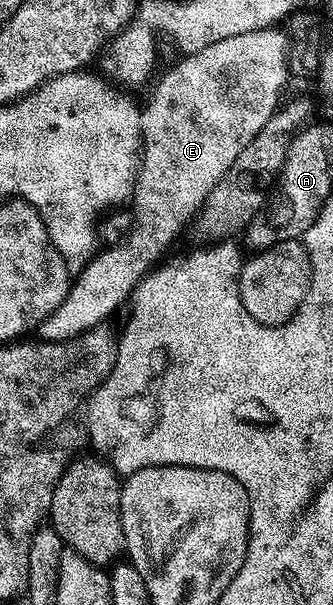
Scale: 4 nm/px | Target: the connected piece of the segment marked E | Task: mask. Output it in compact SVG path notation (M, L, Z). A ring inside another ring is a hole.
M283 29L242 32L242 36L226 36L226 40L218 40L218 44L202 48L202 52L183 55L177 66L170 67L155 79L152 95L140 111L142 157L130 195L132 228L119 242L104 248L108 250L101 249L95 258L89 260L86 268L71 279L62 304L58 304L52 315L39 324L38 334L43 341L65 342L85 334L95 326L107 323L108 317L131 299L136 285L165 257L163 254L183 232L184 225L195 214L197 217L201 213L210 192L238 160L242 148L246 148L246 144L266 128L266 120L280 109L285 97L284 89L290 79L289 55L290 38Z

